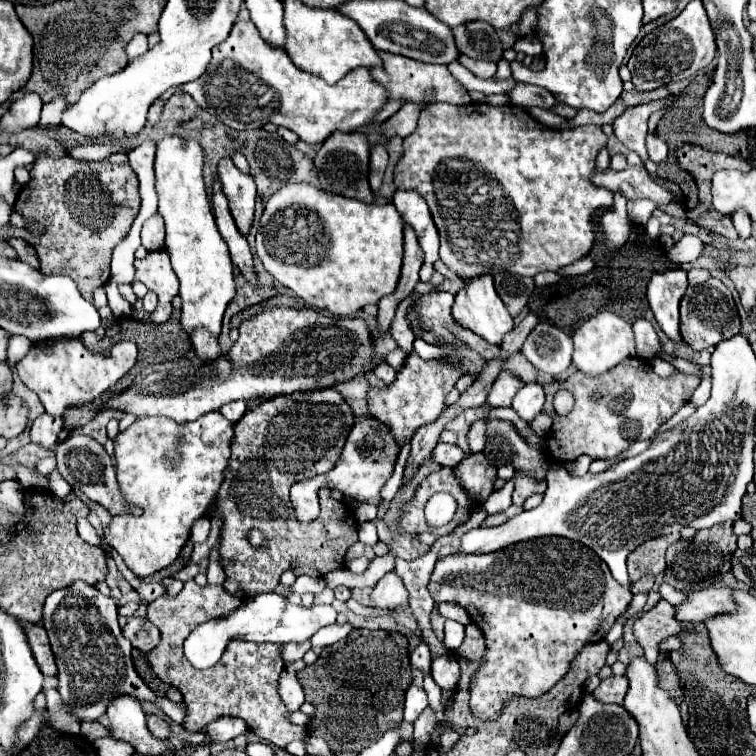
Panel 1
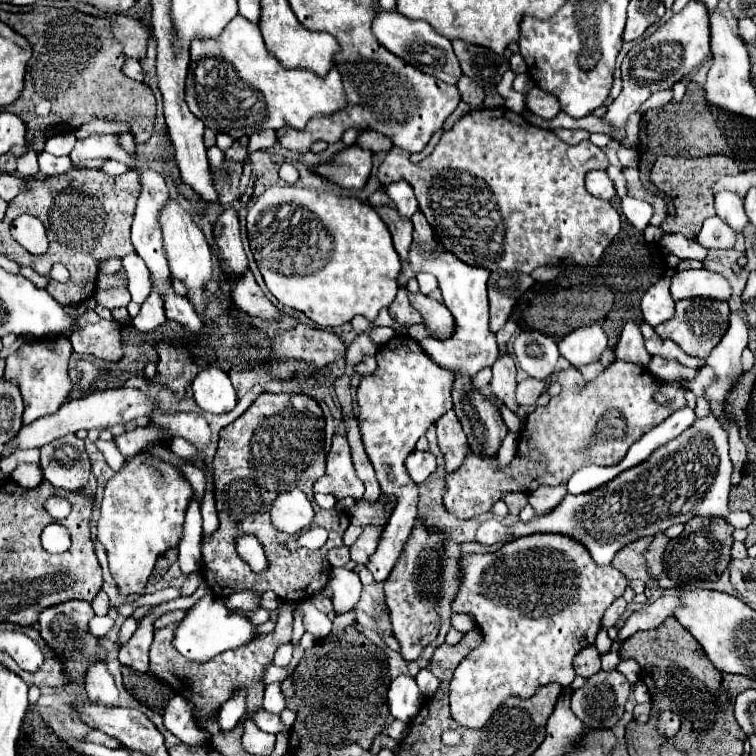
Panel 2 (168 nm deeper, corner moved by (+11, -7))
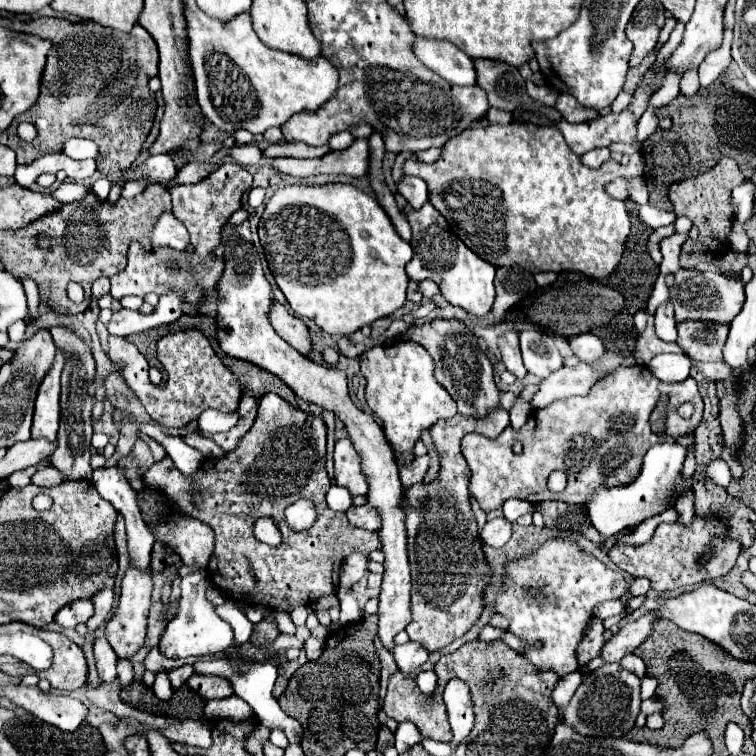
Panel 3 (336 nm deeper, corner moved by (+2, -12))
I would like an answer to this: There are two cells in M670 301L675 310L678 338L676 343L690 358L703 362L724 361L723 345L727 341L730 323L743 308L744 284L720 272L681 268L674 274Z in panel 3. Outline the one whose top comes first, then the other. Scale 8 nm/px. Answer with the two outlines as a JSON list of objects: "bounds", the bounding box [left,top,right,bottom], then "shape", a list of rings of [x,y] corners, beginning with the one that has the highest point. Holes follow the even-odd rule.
[{"bounds":[670,268,745,325],"shape":[[[681,268],[674,275],[675,282],[670,287],[670,301],[674,306],[677,323],[687,320],[705,320],[730,325],[743,308],[745,294],[741,280],[728,278],[720,272],[685,268]]]},{"bounds":[676,320,730,362],"shape":[[[687,320],[676,324],[676,343],[690,358],[703,362],[724,361],[723,345],[730,325],[705,320]]]}]

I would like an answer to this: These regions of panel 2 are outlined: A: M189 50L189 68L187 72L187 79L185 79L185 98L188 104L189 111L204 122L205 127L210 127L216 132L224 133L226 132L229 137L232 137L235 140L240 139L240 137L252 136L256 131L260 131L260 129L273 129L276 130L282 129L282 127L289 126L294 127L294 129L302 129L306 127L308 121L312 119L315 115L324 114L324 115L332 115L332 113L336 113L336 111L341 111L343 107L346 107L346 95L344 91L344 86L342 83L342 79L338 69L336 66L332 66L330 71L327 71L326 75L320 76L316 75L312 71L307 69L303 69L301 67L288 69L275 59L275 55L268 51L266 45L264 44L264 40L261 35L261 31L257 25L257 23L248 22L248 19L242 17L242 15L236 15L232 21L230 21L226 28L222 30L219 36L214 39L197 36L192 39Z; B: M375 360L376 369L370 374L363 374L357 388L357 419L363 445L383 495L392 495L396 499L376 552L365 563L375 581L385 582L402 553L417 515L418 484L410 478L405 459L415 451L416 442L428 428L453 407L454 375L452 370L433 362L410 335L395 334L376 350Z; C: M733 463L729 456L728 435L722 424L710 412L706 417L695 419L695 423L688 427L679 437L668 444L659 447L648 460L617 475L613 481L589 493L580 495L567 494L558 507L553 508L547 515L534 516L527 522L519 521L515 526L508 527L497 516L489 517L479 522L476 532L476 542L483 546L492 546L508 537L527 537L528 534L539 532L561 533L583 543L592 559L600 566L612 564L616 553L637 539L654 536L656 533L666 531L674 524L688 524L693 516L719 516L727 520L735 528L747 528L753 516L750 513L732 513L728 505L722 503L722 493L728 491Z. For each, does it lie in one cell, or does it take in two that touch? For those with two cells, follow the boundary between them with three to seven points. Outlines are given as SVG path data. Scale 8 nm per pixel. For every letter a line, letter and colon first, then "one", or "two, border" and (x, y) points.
A: one
B: one
C: one

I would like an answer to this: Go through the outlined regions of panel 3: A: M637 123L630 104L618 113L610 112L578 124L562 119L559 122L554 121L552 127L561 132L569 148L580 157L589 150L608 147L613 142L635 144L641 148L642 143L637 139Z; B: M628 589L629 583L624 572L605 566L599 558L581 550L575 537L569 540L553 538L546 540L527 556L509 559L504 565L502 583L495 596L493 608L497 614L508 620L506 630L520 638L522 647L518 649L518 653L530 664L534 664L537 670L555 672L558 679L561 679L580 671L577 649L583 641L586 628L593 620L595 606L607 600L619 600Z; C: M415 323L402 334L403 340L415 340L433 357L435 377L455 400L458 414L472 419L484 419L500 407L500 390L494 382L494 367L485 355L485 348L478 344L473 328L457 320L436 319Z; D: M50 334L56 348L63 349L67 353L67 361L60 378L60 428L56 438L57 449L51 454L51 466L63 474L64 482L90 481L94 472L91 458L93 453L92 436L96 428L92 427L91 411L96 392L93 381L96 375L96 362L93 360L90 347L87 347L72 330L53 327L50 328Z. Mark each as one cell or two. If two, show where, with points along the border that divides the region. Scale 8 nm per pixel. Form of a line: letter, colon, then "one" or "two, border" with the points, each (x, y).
A: one
B: one
C: one
D: one

